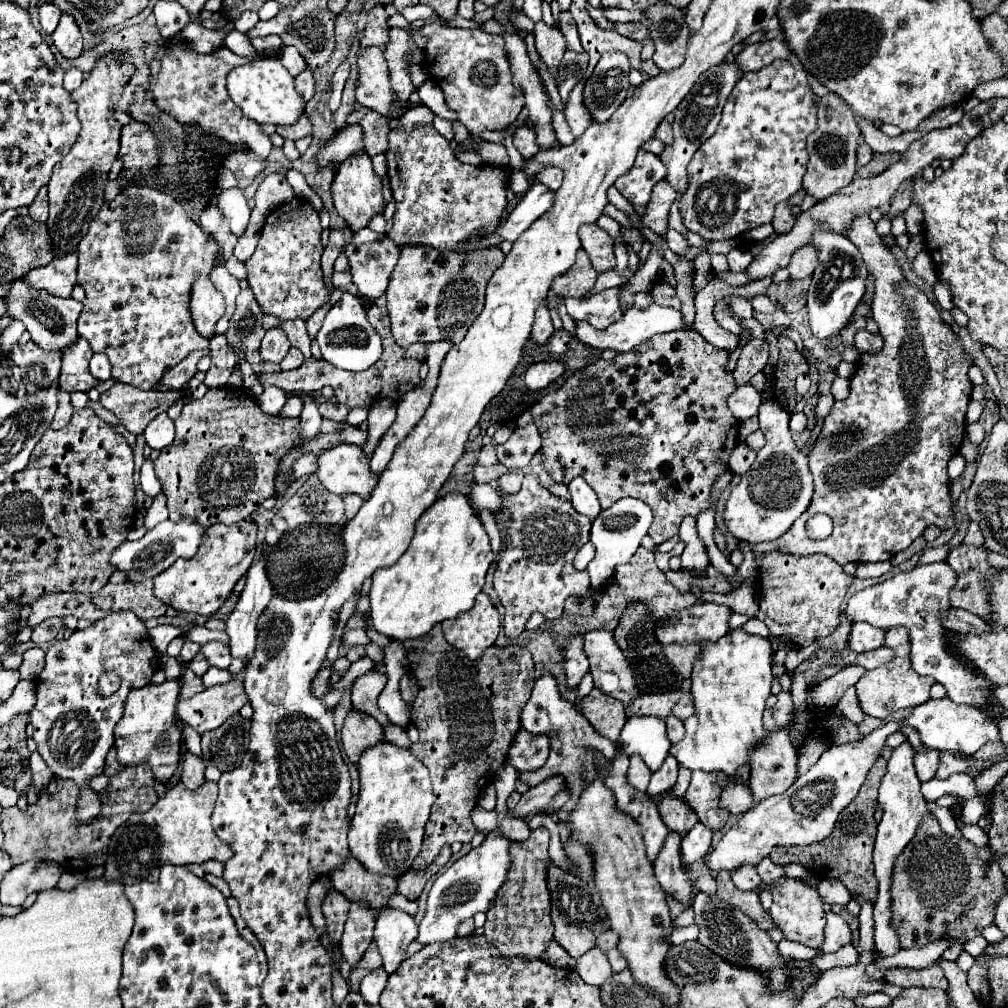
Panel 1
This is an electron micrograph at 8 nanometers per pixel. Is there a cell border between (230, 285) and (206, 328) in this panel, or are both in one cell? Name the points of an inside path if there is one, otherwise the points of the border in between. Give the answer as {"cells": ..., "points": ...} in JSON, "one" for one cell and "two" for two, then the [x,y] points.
{"cells":"two","points":[[209,275],[210,280],[223,293],[226,301],[225,316],[217,323],[217,335]]}

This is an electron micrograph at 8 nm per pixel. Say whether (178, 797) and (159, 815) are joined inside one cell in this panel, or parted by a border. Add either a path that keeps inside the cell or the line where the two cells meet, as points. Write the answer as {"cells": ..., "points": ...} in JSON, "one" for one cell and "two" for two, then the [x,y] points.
{"cells":"one","points":[[168,805]]}

